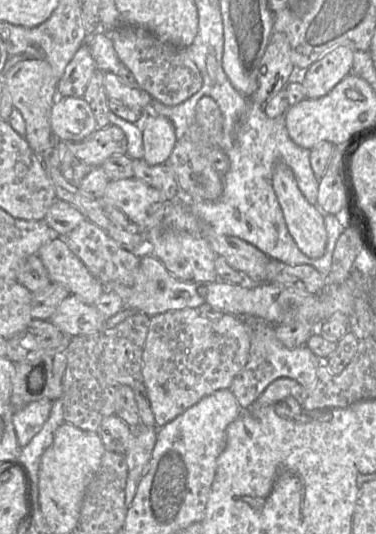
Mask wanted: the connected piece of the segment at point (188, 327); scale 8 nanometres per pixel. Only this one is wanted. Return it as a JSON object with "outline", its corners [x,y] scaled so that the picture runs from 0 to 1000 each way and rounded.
{"outline":[[[519,577],[449,581],[402,592],[375,697],[415,800],[460,787],[545,742],[612,725],[622,706],[657,682],[670,652],[670,618],[641,599],[657,594],[673,592],[596,586],[582,596],[559,597]]]}

